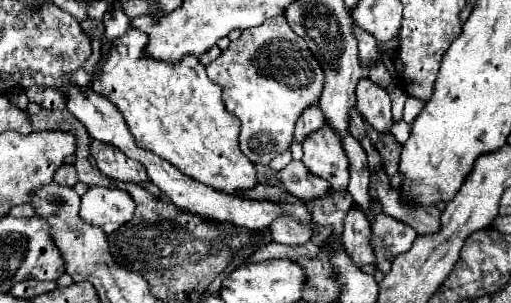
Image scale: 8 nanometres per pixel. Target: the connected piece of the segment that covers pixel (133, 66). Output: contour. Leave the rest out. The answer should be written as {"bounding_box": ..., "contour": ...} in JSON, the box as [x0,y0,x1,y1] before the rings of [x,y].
{"bounding_box":[91,27,255,193],"contour":[[[129,27],[125,35],[113,39],[109,51],[99,63],[99,73],[95,75],[91,89],[105,95],[121,111],[139,147],[149,149],[161,159],[173,163],[185,175],[223,193],[255,187],[255,167],[239,149],[239,119],[225,109],[221,87],[209,81],[205,67],[197,57],[183,57],[177,65],[167,61],[149,61],[149,57],[145,57],[145,41],[145,33],[133,27]]]}

